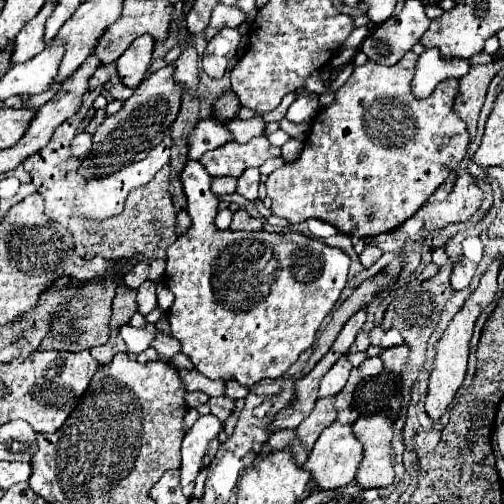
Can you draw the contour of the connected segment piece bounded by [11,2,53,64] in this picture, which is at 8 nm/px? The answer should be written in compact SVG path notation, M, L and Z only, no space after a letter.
M47 2L39 14L27 22L23 26L23 30L17 34L15 38L15 46L13 46L13 56L11 56L11 64L23 64L27 60L31 60L33 56L37 56L45 44L43 44L43 34L45 34L45 20L51 16L53 12L53 2Z

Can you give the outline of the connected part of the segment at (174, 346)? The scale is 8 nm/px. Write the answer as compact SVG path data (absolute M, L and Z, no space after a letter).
M157 330L157 334L155 334L151 346L161 354L163 360L169 360L171 356L175 356L175 354L181 352L181 344L179 344L173 336L167 336L167 334L159 332L159 330Z

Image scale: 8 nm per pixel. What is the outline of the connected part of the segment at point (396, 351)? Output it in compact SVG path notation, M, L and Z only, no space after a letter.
M395 346L395 348L387 348L379 358L383 358L383 362L385 362L385 370L387 372L395 372L395 374L399 374L403 368L405 368L405 364L407 364L407 358L409 358L409 346Z

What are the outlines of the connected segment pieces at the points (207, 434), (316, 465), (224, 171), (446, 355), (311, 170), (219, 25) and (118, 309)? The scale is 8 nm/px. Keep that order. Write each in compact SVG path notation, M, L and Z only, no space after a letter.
M213 414L201 416L183 440L183 464L181 464L181 492L191 500L195 478L201 470L201 462L209 450L209 442L223 432L223 422Z
M335 420L331 426L327 426L319 440L315 442L311 454L309 454L309 460L303 464L305 470L311 472L311 478L315 480L315 484L323 490L327 488L339 488L339 486L347 486L355 480L355 474L357 474L357 468L363 460L363 444L355 438L353 434L353 424L347 422L347 424L341 424L339 420Z
M253 138L247 144L227 142L225 146L201 156L201 164L211 176L239 176L251 166L261 166L269 158L281 156L281 148L271 146L269 140Z
M489 266L487 268L487 272L483 274L483 278L479 282L479 288L469 296L465 306L455 314L453 322L449 324L449 328L445 330L441 340L437 342L435 368L433 368L431 380L429 380L429 394L425 398L425 410L427 410L427 414L431 416L433 422L439 422L441 416L447 412L455 392L461 388L461 384L463 384L463 380L467 376L467 360L469 360L469 344L471 344L473 328L475 328L475 322L477 322L479 314L495 300L495 294L497 294L497 274L499 274L497 266Z
M407 52L395 66L367 62L353 70L351 78L335 92L333 104L315 116L301 156L269 174L265 186L273 200L271 210L275 216L287 218L293 224L317 218L333 224L343 234L369 238L395 230L447 180L449 172L465 158L471 142L467 124L453 108L459 94L459 78L439 82L429 98L419 100L411 92L417 58L417 54Z
M219 4L213 14L211 14L211 22L209 26L205 28L207 32L207 40L213 38L219 30L223 28L237 28L241 26L243 22L249 22L249 14L245 14L241 8L237 6L225 6L225 4Z
M125 284L117 286L117 296L113 300L111 330L119 330L123 324L129 324L131 316L137 312L137 290L127 288Z

